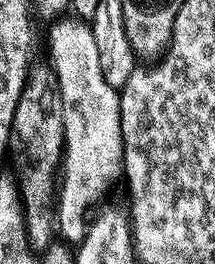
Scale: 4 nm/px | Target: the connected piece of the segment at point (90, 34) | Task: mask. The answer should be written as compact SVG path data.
M64 16L52 23L52 63L51 69L56 77L60 98L64 101L64 157L62 159L62 177L58 182L58 201L56 225L65 243L79 244L84 238L80 233L80 206L88 198L99 199L108 190L104 182L113 183L112 174L121 175L116 162L124 164L124 142L116 142L116 108L120 105L117 87L106 84L102 76L102 63L98 60L98 44L94 44L94 32L87 21Z

